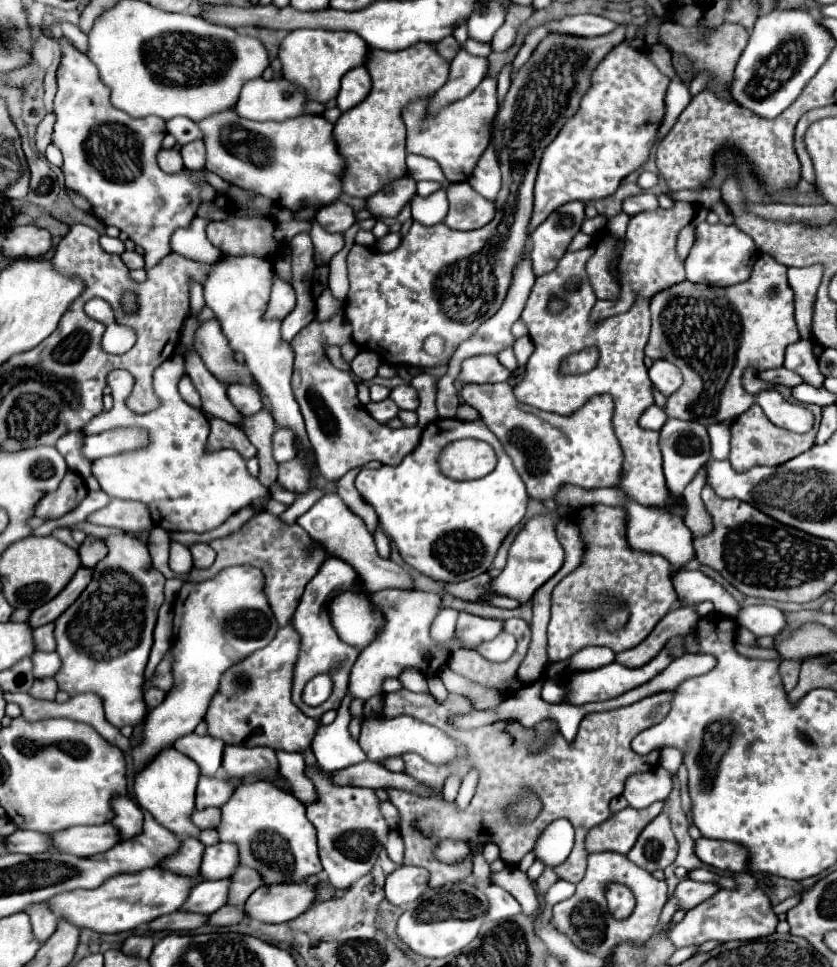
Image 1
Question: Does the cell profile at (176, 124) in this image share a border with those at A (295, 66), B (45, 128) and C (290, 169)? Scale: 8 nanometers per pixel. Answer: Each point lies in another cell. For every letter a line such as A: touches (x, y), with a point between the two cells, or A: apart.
A: apart
B: apart
C: touches (201, 130)

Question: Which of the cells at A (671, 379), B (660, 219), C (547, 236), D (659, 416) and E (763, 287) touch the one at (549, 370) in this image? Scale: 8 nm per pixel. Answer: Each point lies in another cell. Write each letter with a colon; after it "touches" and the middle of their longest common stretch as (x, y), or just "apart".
A: touches (649, 377)
B: touches (615, 315)
C: touches (554, 268)
D: touches (645, 427)
E: touches (649, 329)

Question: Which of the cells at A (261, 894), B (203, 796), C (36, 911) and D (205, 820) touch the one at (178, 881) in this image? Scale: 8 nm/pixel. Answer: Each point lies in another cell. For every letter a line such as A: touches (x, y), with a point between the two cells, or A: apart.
A: apart
B: apart
C: touches (52, 910)
D: apart

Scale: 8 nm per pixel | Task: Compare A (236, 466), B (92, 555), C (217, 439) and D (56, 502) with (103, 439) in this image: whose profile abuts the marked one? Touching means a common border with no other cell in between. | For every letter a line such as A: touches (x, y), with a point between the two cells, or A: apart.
A: touches (123, 451)
B: apart
C: apart
D: apart

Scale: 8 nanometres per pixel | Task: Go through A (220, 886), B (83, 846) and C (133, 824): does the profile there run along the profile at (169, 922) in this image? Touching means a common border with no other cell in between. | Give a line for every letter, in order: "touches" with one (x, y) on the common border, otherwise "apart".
A: touches (195, 912)
B: apart
C: apart

